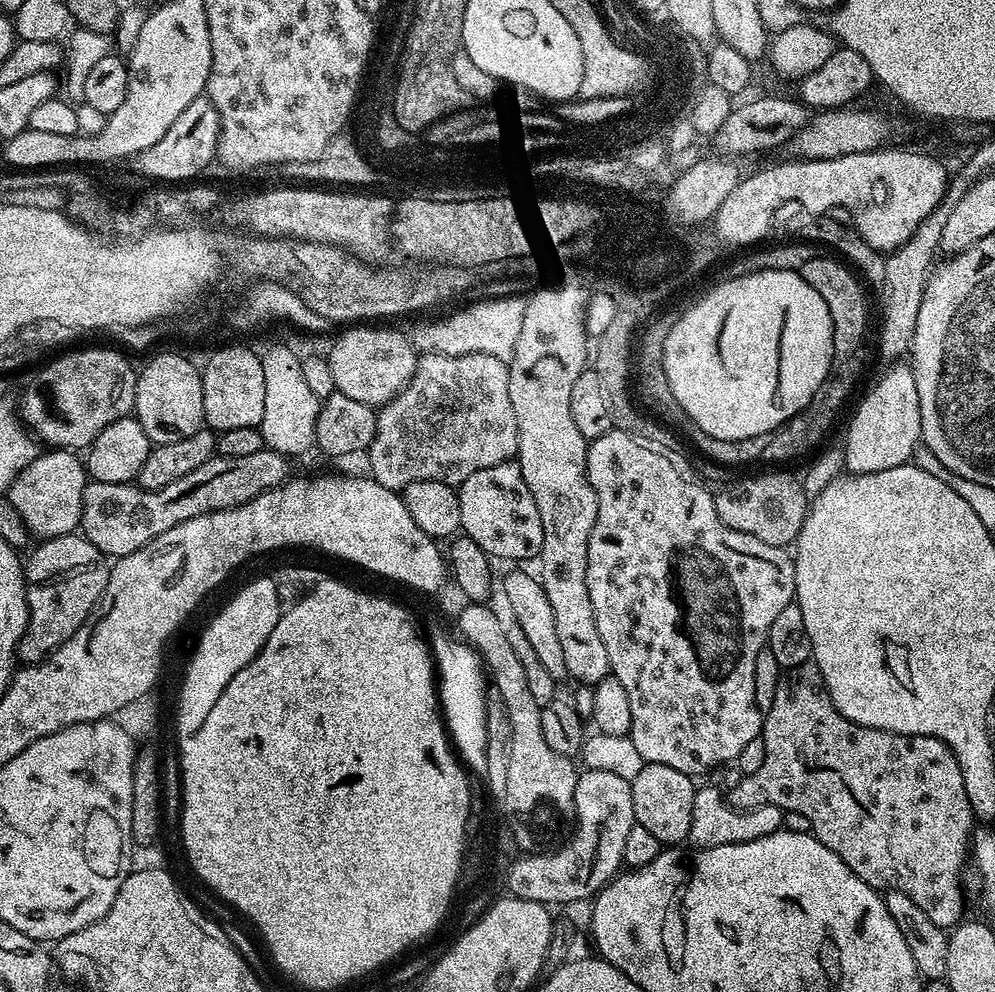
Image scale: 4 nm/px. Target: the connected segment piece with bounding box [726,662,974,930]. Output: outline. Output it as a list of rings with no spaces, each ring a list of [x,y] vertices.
[[[809,662],[797,668],[787,669],[781,675],[778,682],[778,694],[774,694],[774,706],[770,706],[768,712],[763,713],[764,727],[762,729],[762,739],[766,746],[766,758],[762,758],[762,766],[754,770],[754,774],[740,776],[737,784],[732,789],[727,789],[726,799],[733,808],[743,808],[751,810],[758,806],[778,806],[784,813],[797,811],[803,817],[810,820],[811,835],[822,841],[827,848],[834,850],[862,882],[866,882],[871,888],[883,890],[885,893],[901,892],[906,894],[906,898],[911,898],[914,906],[934,922],[934,926],[951,930],[961,923],[964,912],[964,888],[960,885],[960,875],[970,860],[970,845],[974,831],[974,817],[972,807],[966,798],[964,789],[964,775],[960,773],[958,762],[954,754],[938,738],[933,736],[903,736],[897,732],[887,732],[877,728],[867,728],[861,724],[850,722],[834,706],[830,694],[824,685],[824,679],[815,663]]]

